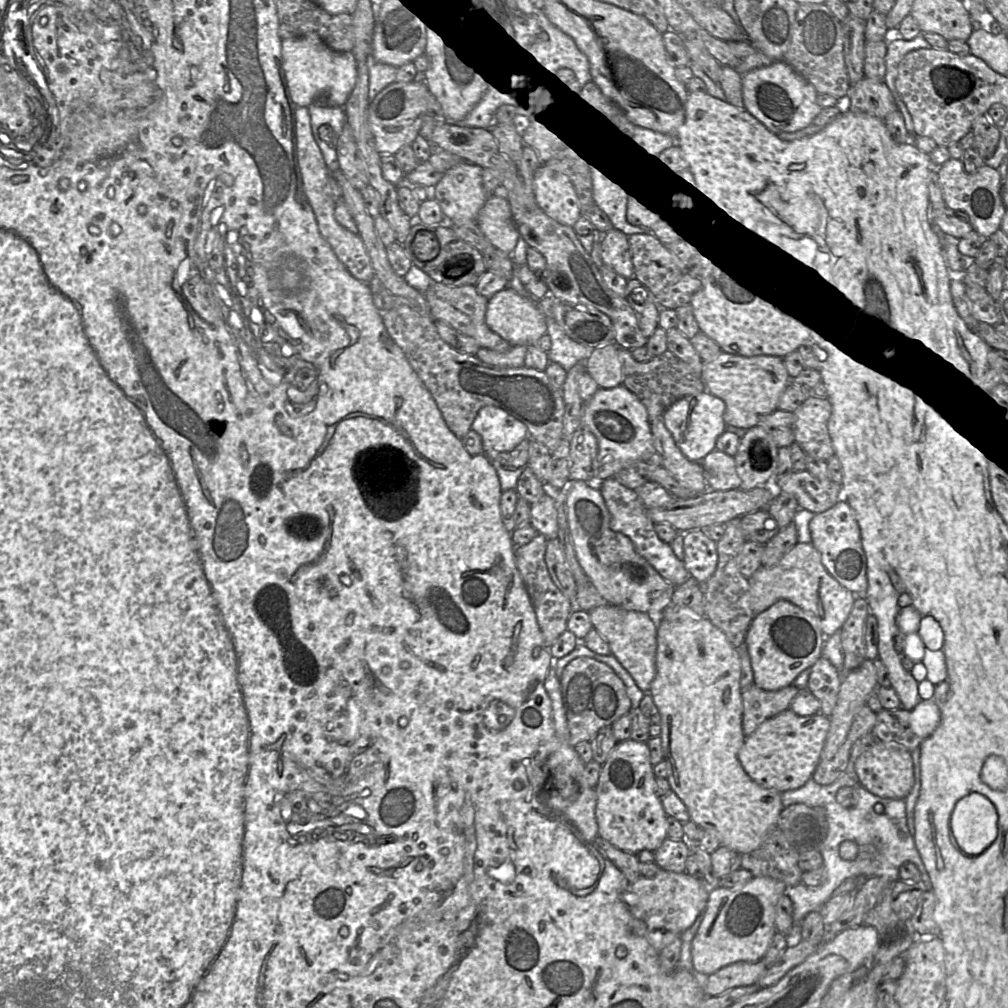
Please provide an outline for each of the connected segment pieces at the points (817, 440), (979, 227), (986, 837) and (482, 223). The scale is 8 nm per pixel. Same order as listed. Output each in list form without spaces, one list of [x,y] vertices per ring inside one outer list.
[[[809,397],[794,411],[795,442],[812,457],[827,461],[834,455],[828,432],[832,407],[827,398]]]
[[[947,160],[936,172],[936,178],[946,207],[955,214],[964,214],[964,220],[973,231],[985,239],[990,239],[1000,229],[1005,207],[1000,198],[1000,176],[997,169],[982,166],[968,173],[960,160]]]
[[[977,792],[962,797],[951,815],[951,832],[965,854],[980,855],[997,838],[998,813],[995,805]]]
[[[489,195],[477,215],[476,222],[494,247],[506,254],[513,252],[520,234],[507,199]]]

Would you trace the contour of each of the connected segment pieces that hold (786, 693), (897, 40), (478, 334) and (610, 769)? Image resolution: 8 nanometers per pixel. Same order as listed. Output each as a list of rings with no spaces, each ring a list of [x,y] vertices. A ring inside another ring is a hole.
[[[754,683],[742,690],[743,732],[751,735],[765,720],[790,708],[795,696],[800,691],[795,685],[779,690],[767,691]]]
[[[889,29],[887,30],[886,41],[888,43],[883,82],[891,93],[897,93],[894,83],[897,76],[897,67],[901,59],[912,50],[931,47],[922,35],[918,35],[913,40],[904,40],[897,33],[891,33]]]
[[[433,283],[424,293],[424,296],[430,308],[430,314],[435,321],[443,321],[462,334],[472,337],[481,348],[506,352],[512,347],[488,327],[485,319],[488,299],[477,292],[476,286],[451,287]]]
[[[631,738],[618,742],[602,765],[595,791],[599,837],[635,855],[642,850],[655,852],[668,838],[667,814],[656,794],[656,776],[647,743]]]

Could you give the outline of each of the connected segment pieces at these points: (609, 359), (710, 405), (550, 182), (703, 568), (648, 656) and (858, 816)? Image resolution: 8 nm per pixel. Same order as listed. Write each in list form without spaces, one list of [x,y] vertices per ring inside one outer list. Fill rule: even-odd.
[[[616,343],[595,348],[586,361],[586,372],[600,388],[610,389],[622,385],[623,370],[619,360],[620,347]]]
[[[705,390],[673,403],[664,412],[662,419],[683,455],[692,462],[701,462],[706,455],[715,450],[718,437],[726,430],[725,409],[726,405],[722,399]]]
[[[541,165],[533,175],[533,190],[538,206],[555,221],[573,227],[579,217],[580,204],[570,178]]]
[[[702,530],[683,533],[683,563],[691,577],[704,584],[715,572],[718,554],[717,543]]]
[[[610,604],[596,607],[589,613],[593,628],[606,640],[611,654],[627,670],[637,686],[649,693],[656,676],[657,618]]]
[[[920,746],[913,749],[911,753],[914,764],[914,785],[906,799],[887,799],[876,796],[847,773],[840,775],[830,785],[818,784],[810,778],[802,787],[781,794],[784,808],[792,804],[803,803],[810,807],[824,808],[826,815],[826,832],[816,846],[822,855],[827,877],[820,886],[809,887],[799,883],[786,889],[785,893],[793,903],[794,924],[802,923],[808,913],[820,910],[832,897],[833,892],[849,877],[860,878],[860,884],[862,878],[873,876],[882,876],[889,882],[895,883],[900,880],[899,868],[905,862],[912,862],[918,867],[922,876],[921,883],[925,886],[925,890],[932,890],[931,879],[907,824],[907,817],[909,817],[909,812],[914,812],[914,805],[917,803],[921,788]],[[842,787],[853,788],[854,807],[845,808],[837,802],[836,794]],[[846,840],[856,842],[859,847],[855,860],[844,860],[840,856],[840,845]]]

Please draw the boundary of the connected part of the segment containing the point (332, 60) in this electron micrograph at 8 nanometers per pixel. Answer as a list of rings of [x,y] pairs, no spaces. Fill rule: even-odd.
[[[309,33],[309,34],[300,36],[300,37],[287,38],[287,39],[281,40],[281,52],[282,52],[283,77],[284,77],[284,92],[285,92],[286,98],[288,100],[288,103],[290,104],[290,112],[291,112],[291,107],[309,107],[309,106],[311,106],[315,103],[319,103],[319,102],[324,102],[324,104],[326,104],[327,107],[344,107],[344,105],[347,102],[348,97],[350,96],[351,92],[353,91],[353,89],[355,87],[356,80],[357,80],[357,63],[358,62],[352,52],[337,52],[337,51],[332,50],[322,41],[322,39],[316,33]]]

